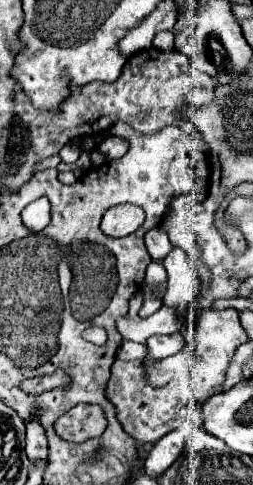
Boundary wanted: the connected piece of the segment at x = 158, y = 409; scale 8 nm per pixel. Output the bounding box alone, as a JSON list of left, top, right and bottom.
[106,360,182,442]

